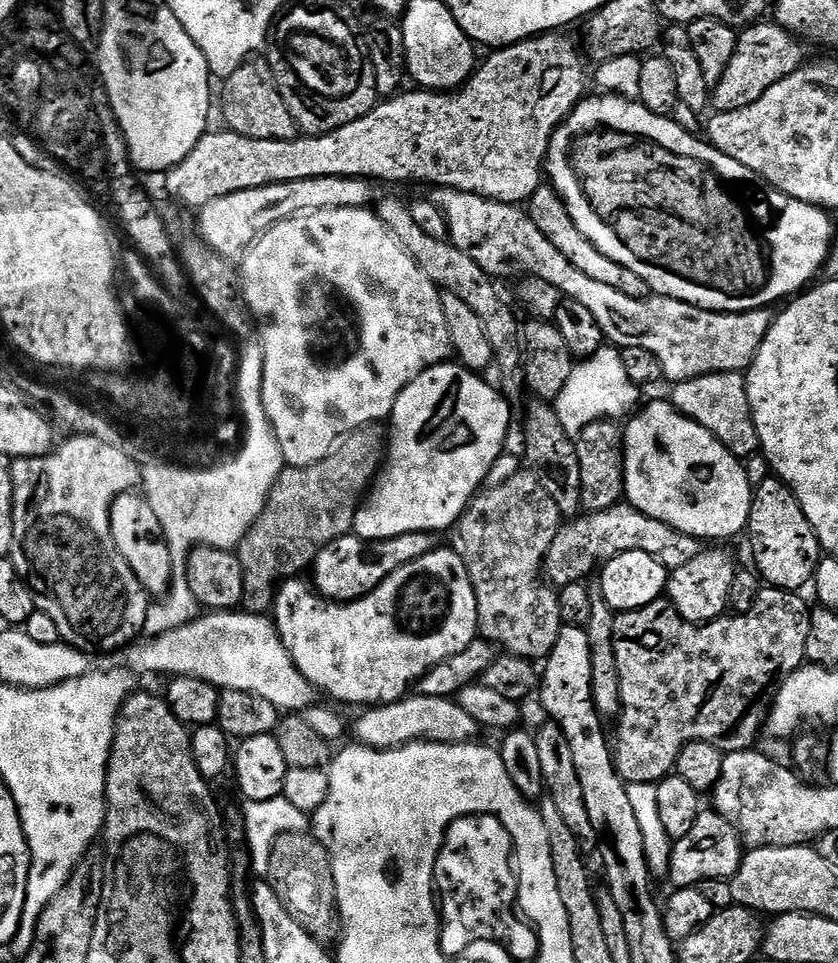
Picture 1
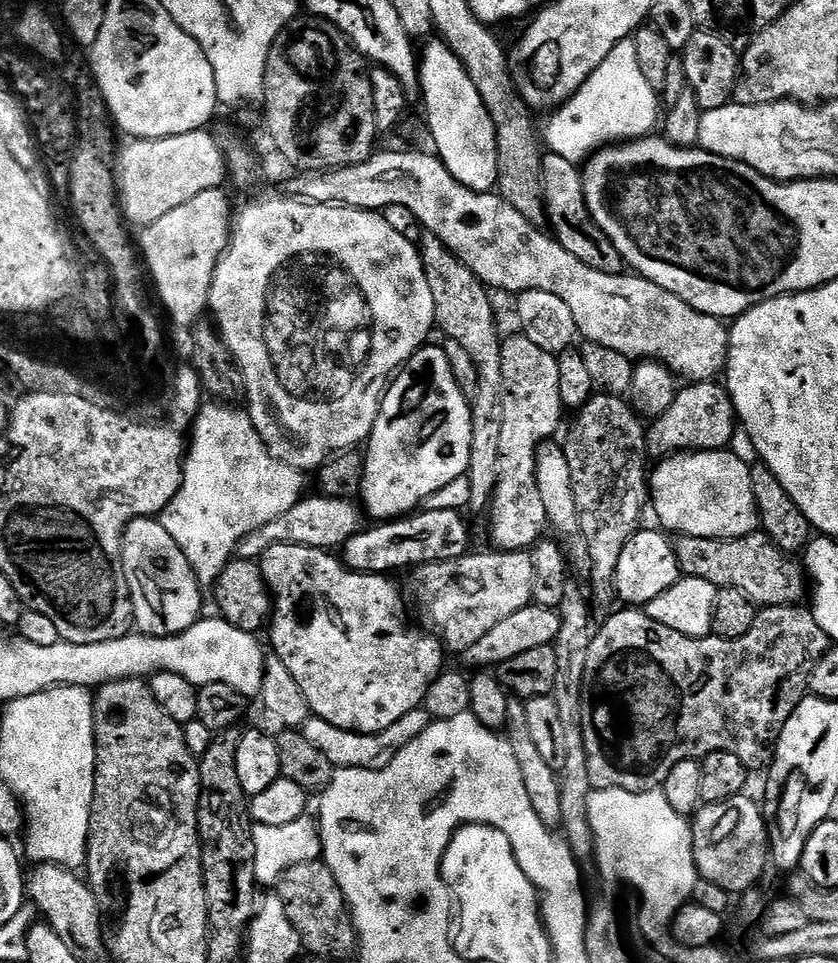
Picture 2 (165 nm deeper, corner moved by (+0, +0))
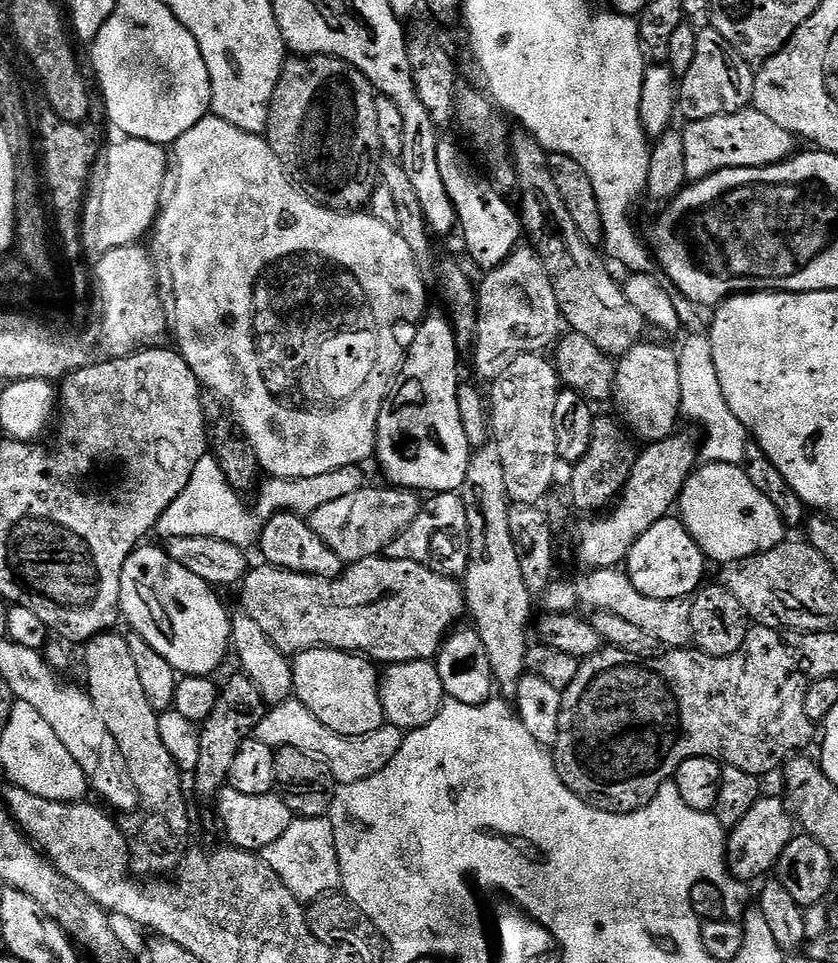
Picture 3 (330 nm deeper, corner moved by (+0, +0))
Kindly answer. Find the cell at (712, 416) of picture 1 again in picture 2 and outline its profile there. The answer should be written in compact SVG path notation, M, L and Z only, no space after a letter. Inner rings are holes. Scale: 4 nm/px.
M688 382L677 391L669 409L647 425L648 455L667 458L678 452L718 452L727 449L738 429L736 408L720 382Z

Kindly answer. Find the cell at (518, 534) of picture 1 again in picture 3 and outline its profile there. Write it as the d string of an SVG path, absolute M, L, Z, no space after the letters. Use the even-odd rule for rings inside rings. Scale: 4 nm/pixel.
M531 352L514 358L497 380L491 381L490 392L490 436L502 454L502 471L506 473L506 490L512 504L539 505L540 499L552 488L556 471L562 468L558 454L558 434L554 434L554 406L562 391L562 381L556 365L547 355Z

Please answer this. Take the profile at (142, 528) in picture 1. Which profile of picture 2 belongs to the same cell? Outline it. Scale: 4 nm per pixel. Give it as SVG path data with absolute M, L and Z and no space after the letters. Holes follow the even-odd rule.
M143 516L128 523L120 551L120 565L124 567L124 577L130 590L135 627L145 636L177 636L190 630L190 626L194 626L196 621L201 619L200 595L202 595L202 589L196 580L190 562L186 562L186 554L182 554L182 550L178 550L178 542L174 542L174 538L170 538L170 534L166 534L164 524L158 521L159 519Z

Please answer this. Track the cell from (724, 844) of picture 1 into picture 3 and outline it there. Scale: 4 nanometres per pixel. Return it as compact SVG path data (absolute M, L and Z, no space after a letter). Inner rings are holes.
M761 795L760 800L750 806L750 814L746 814L746 818L742 818L742 822L738 822L727 837L728 871L741 882L753 882L756 879L759 881L767 877L780 861L782 850L786 850L797 832L797 821L791 811L788 813L787 806L776 796Z

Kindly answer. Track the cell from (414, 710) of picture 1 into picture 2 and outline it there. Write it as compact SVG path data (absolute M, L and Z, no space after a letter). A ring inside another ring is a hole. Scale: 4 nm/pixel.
M418 707L410 710L410 714L405 714L403 718L398 718L398 722L394 722L394 726L390 726L378 734L358 734L350 730L338 730L338 726L330 726L330 722L314 715L309 715L302 731L306 742L310 742L317 750L322 750L322 754L326 754L333 769L382 770L386 766L390 766L390 762L398 754L398 750L402 750L402 746L414 742L414 738L418 738L418 734L422 734L422 730L426 730L429 723L428 713L424 711L423 707Z

